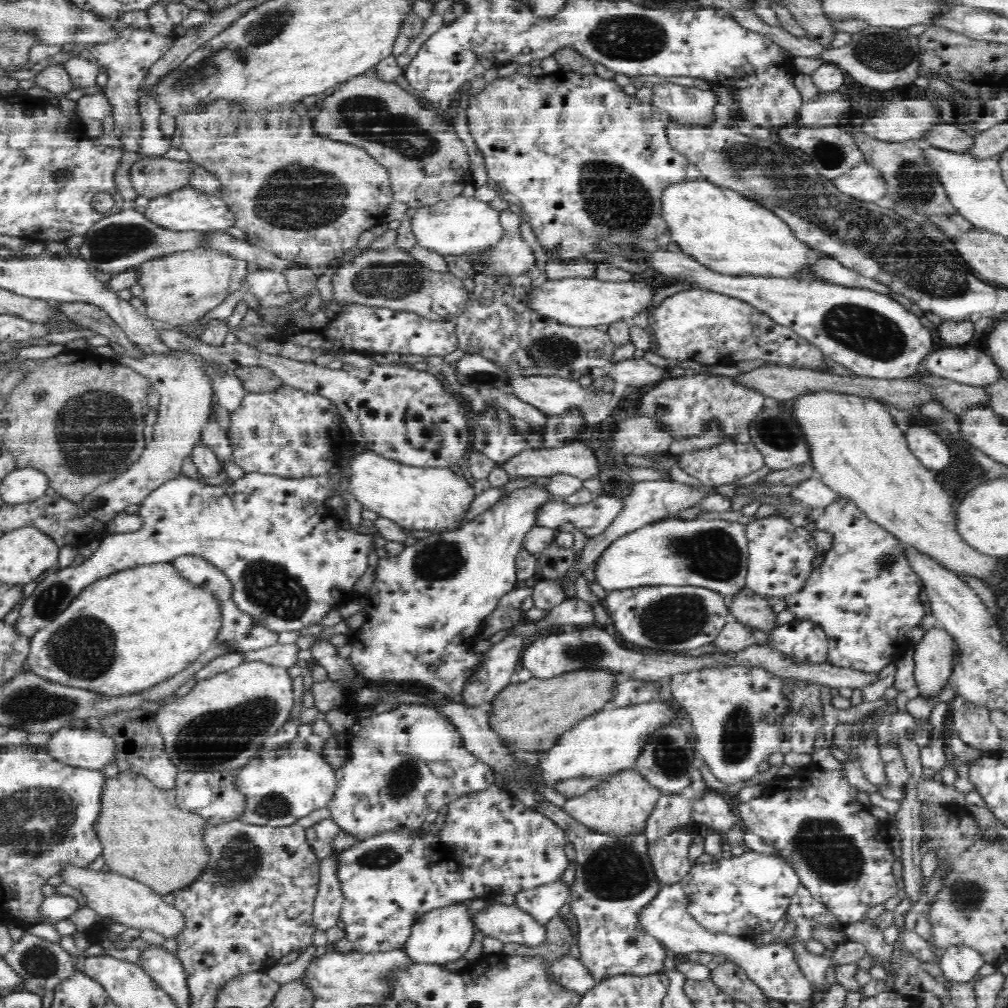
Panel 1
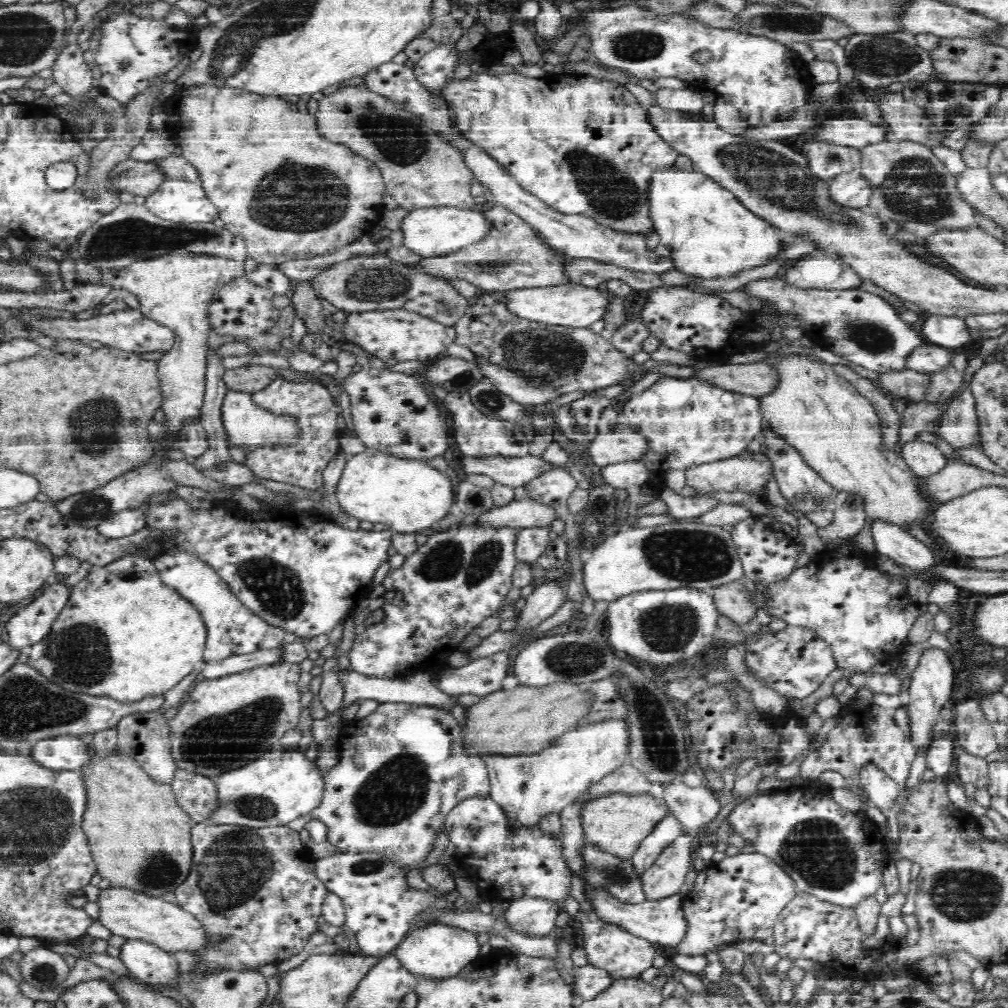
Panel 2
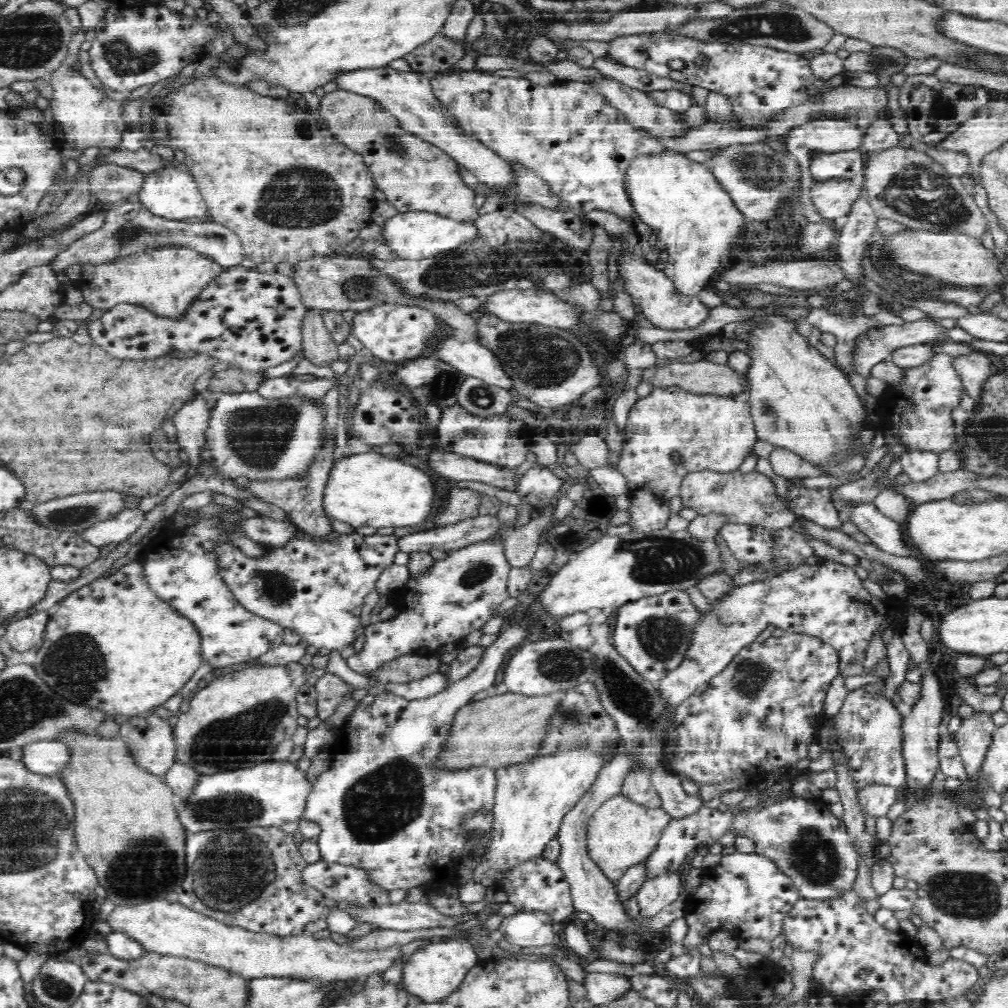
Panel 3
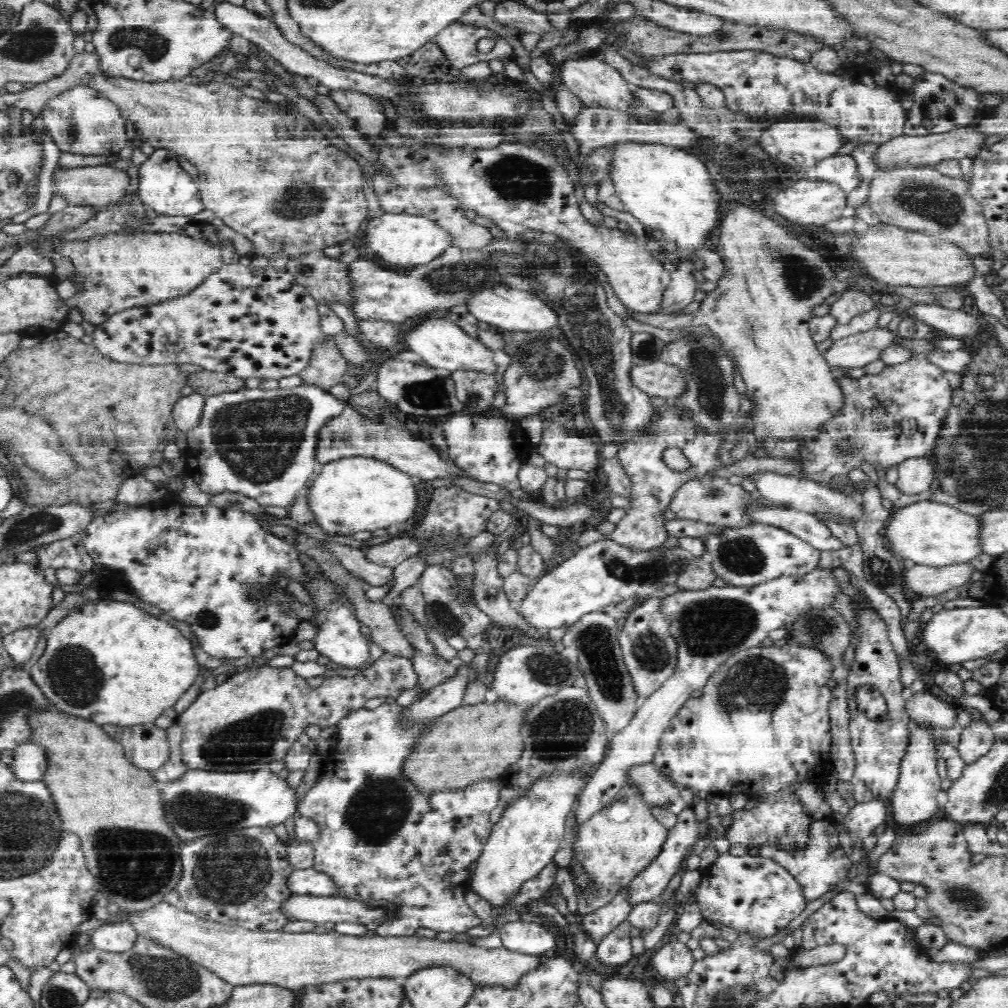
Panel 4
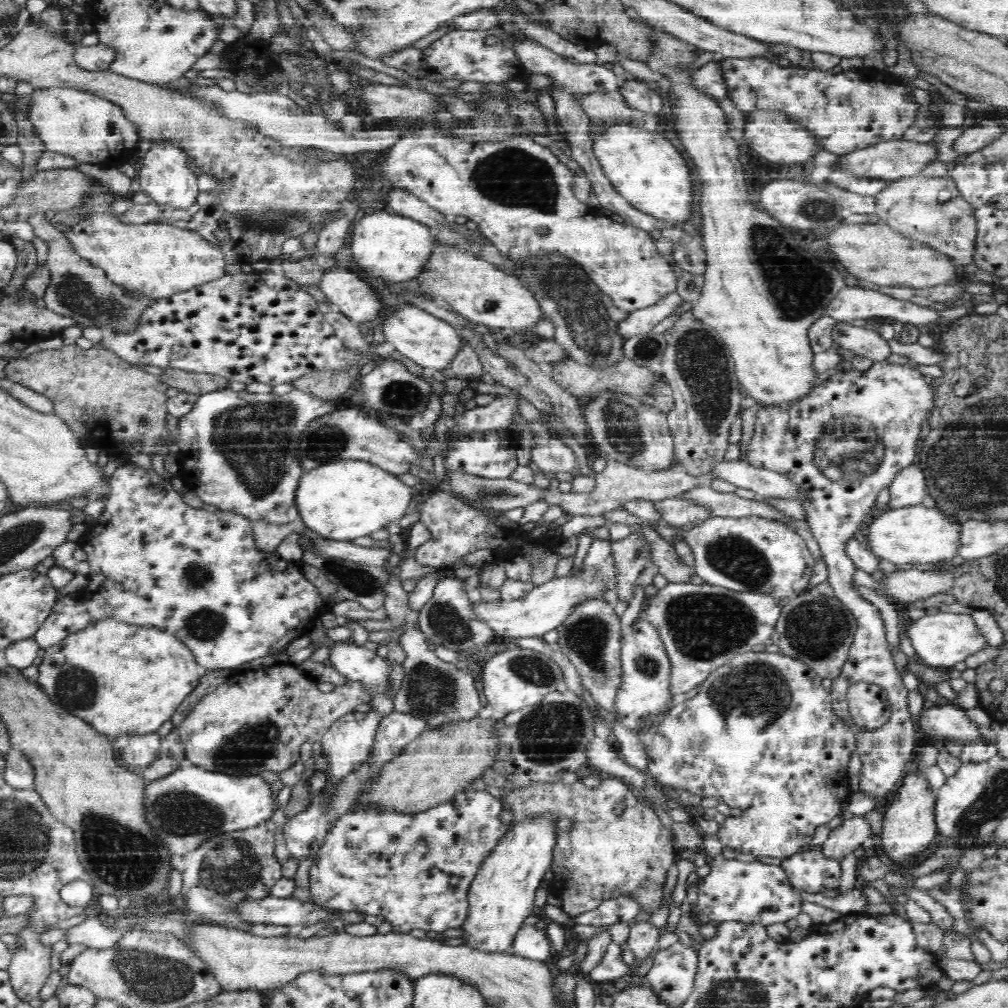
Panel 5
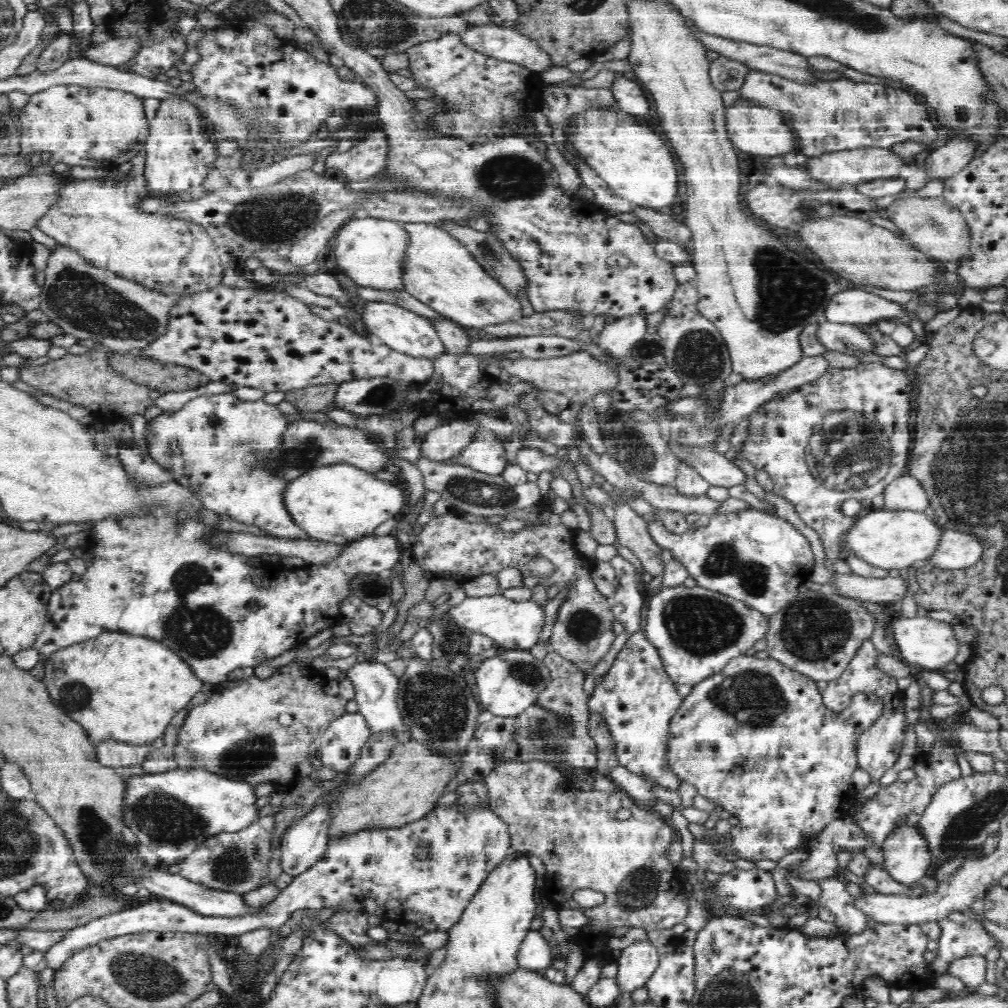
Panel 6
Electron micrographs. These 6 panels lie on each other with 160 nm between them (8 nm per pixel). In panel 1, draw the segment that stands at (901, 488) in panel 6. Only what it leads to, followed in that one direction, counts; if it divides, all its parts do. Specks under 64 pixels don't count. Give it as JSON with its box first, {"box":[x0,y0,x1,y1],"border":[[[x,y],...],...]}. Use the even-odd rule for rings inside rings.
{"box":[906,425,950,474],"border":[[[912,425],[906,432],[910,450],[924,466],[942,474],[950,464],[950,444],[930,428]]]}

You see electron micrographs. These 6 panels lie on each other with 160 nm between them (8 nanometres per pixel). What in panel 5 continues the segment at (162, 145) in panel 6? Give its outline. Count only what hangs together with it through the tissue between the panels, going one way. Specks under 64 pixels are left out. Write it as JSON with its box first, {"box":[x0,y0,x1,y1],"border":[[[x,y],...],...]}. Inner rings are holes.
{"box":[137,146,201,210],"border":[[[154,146],[141,157],[142,166],[137,172],[141,192],[150,197],[150,202],[172,210],[190,210],[201,197],[197,186],[198,172],[191,166],[180,148]]]}

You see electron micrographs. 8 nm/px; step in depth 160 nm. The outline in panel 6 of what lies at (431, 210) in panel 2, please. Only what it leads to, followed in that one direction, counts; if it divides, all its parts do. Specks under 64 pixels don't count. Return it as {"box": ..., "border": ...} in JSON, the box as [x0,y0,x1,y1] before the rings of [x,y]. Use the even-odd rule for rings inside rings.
{"box":[335,214,412,291],"border":[[[360,214],[339,231],[335,256],[339,271],[349,275],[356,285],[401,291],[405,288],[405,264],[408,262],[410,245],[412,235],[407,224]]]}

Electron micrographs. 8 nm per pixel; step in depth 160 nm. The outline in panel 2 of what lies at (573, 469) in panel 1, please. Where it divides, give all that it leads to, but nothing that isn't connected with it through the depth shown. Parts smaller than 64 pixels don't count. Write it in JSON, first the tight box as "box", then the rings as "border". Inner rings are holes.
{"box":[463,454,560,487],"border":[[[522,454],[522,456],[497,456],[463,459],[463,472],[481,472],[508,486],[517,487],[528,484],[552,469],[560,469],[552,462],[545,462],[541,456]]]}

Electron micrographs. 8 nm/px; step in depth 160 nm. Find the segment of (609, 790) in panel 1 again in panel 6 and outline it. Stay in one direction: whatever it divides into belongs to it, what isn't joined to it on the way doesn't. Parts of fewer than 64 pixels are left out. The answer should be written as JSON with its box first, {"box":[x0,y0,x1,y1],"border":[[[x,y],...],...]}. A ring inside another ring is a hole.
{"box":[484,761,688,964],"border":[[[504,761],[500,768],[496,768],[484,785],[488,791],[489,806],[492,806],[502,820],[509,826],[511,849],[526,850],[532,855],[543,871],[545,898],[559,909],[581,910],[594,919],[592,927],[598,926],[595,935],[589,935],[578,940],[578,945],[584,952],[584,960],[597,958],[603,964],[612,959],[606,950],[606,944],[596,942],[596,936],[603,934],[612,936],[608,928],[631,926],[634,929],[643,928],[644,931],[654,928],[670,928],[677,924],[685,924],[688,916],[688,905],[679,894],[680,876],[676,868],[668,860],[668,848],[672,840],[671,824],[662,816],[636,802],[620,786],[614,792],[606,793],[602,790],[580,790],[569,781],[568,772],[555,770],[550,764],[534,761],[521,764],[516,761]],[[621,808],[628,808],[630,818],[619,820],[616,812]],[[580,888],[592,888],[605,894],[602,905],[592,908],[583,908],[574,900],[574,892]]]}

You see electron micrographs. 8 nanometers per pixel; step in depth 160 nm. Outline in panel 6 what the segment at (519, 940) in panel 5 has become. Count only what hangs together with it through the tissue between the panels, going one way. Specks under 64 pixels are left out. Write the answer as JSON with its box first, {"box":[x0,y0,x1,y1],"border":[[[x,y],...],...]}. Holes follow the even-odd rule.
{"box":[517,930,553,971],"border":[[[529,930],[520,943],[517,963],[532,970],[544,971],[551,966],[553,951],[539,930]]]}

